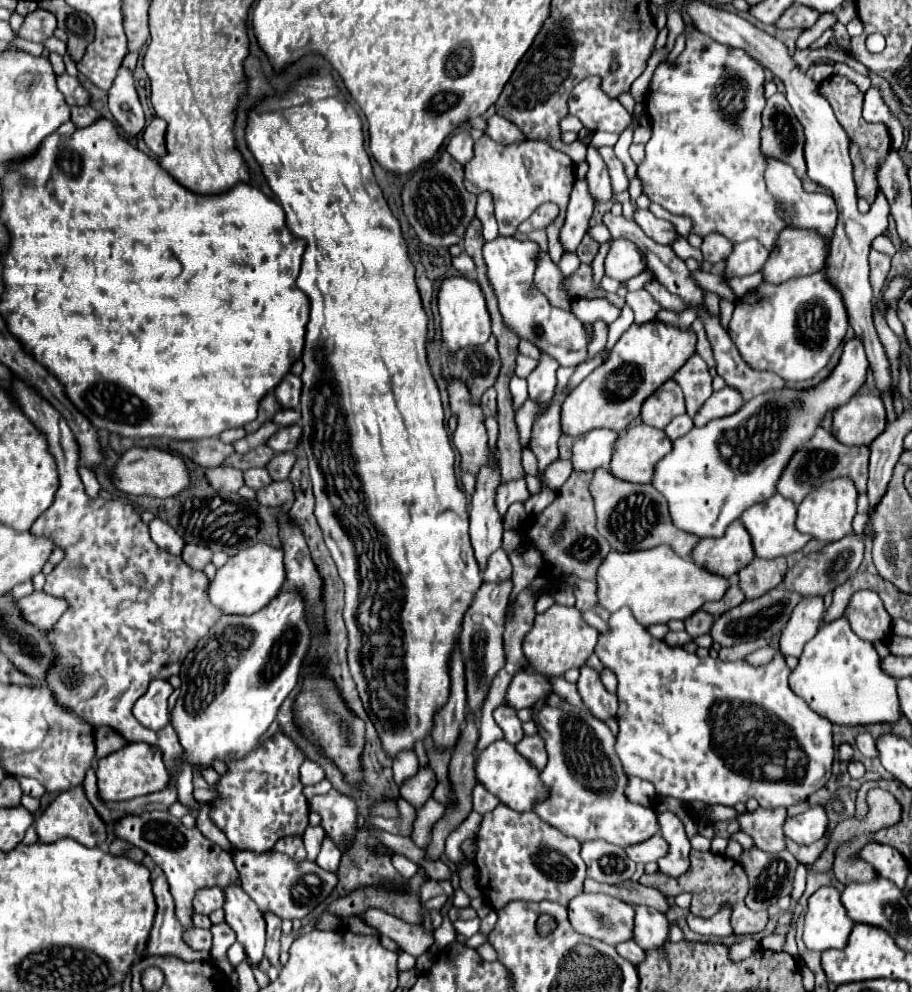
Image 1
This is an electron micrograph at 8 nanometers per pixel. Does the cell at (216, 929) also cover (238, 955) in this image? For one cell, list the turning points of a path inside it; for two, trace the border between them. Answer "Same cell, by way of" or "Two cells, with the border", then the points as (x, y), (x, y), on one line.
Two cells, with the border (235, 968), (234, 966), (232, 966), (232, 964), (230, 964), (229, 960), (226, 958), (226, 953), (228, 949), (236, 942), (236, 940)

